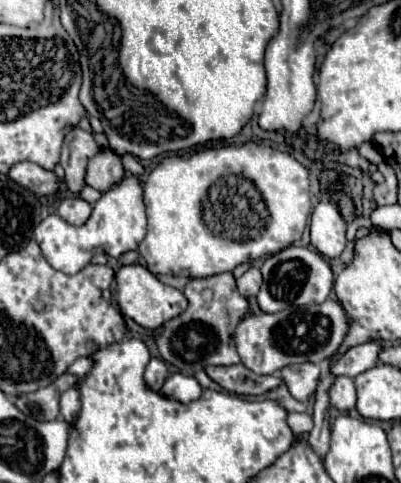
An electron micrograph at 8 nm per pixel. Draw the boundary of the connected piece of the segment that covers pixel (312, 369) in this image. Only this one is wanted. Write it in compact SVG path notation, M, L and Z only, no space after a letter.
M313 363L289 365L289 369L281 369L281 375L283 375L291 395L297 401L305 401L315 393L319 377L321 377L321 369Z

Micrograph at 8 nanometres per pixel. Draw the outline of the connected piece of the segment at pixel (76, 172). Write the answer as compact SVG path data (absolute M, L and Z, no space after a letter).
M79 125L67 133L63 141L63 151L61 151L61 165L65 169L65 181L71 193L79 193L81 187L85 185L83 179L85 179L87 161L97 151L99 147L93 141L93 135L83 131Z

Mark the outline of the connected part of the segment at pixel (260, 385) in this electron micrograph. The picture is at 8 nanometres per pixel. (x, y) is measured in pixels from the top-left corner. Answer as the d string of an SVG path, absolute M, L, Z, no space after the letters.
M243 363L229 367L209 365L205 367L205 371L215 383L237 395L263 395L281 385L281 379L277 375L255 375Z

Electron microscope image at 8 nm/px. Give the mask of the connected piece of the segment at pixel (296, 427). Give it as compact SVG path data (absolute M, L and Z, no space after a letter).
M291 413L287 417L291 429L295 435L301 435L301 433L309 433L313 429L313 417L307 415L307 413Z

